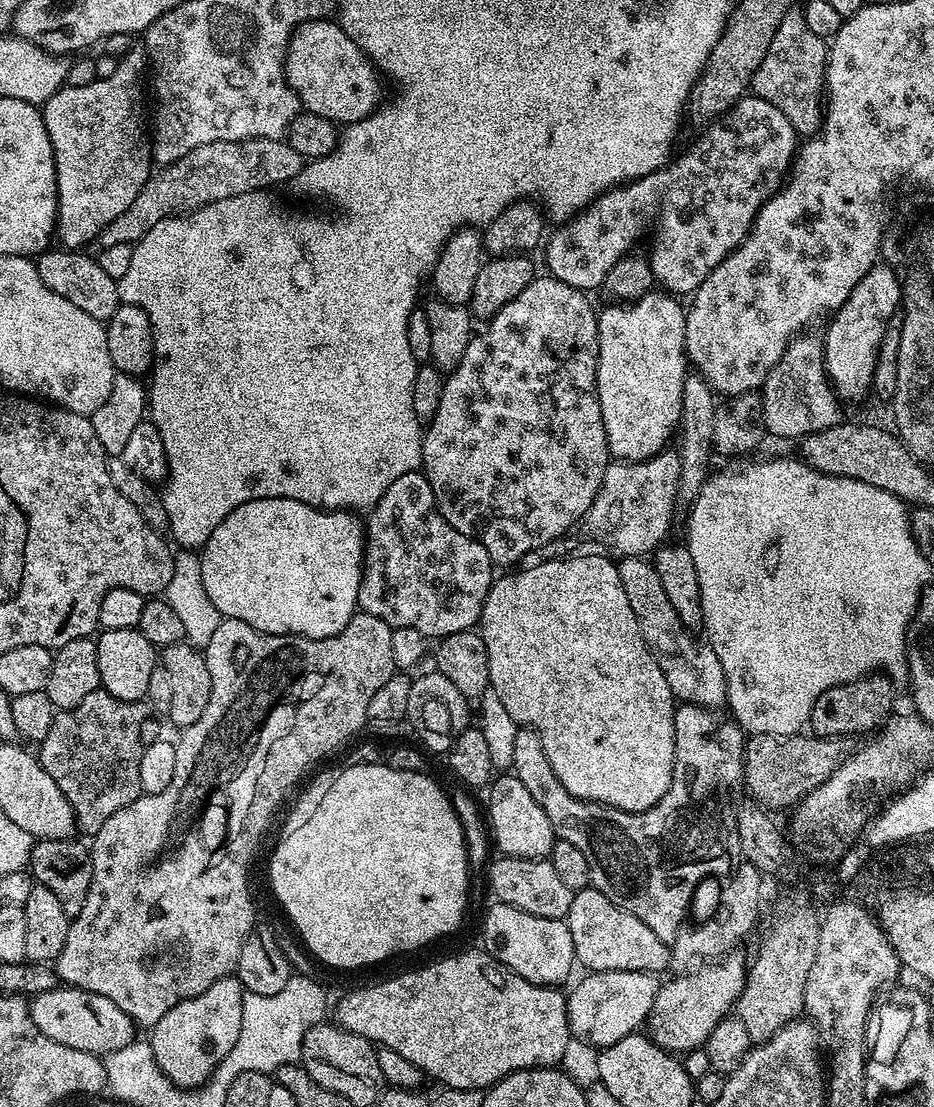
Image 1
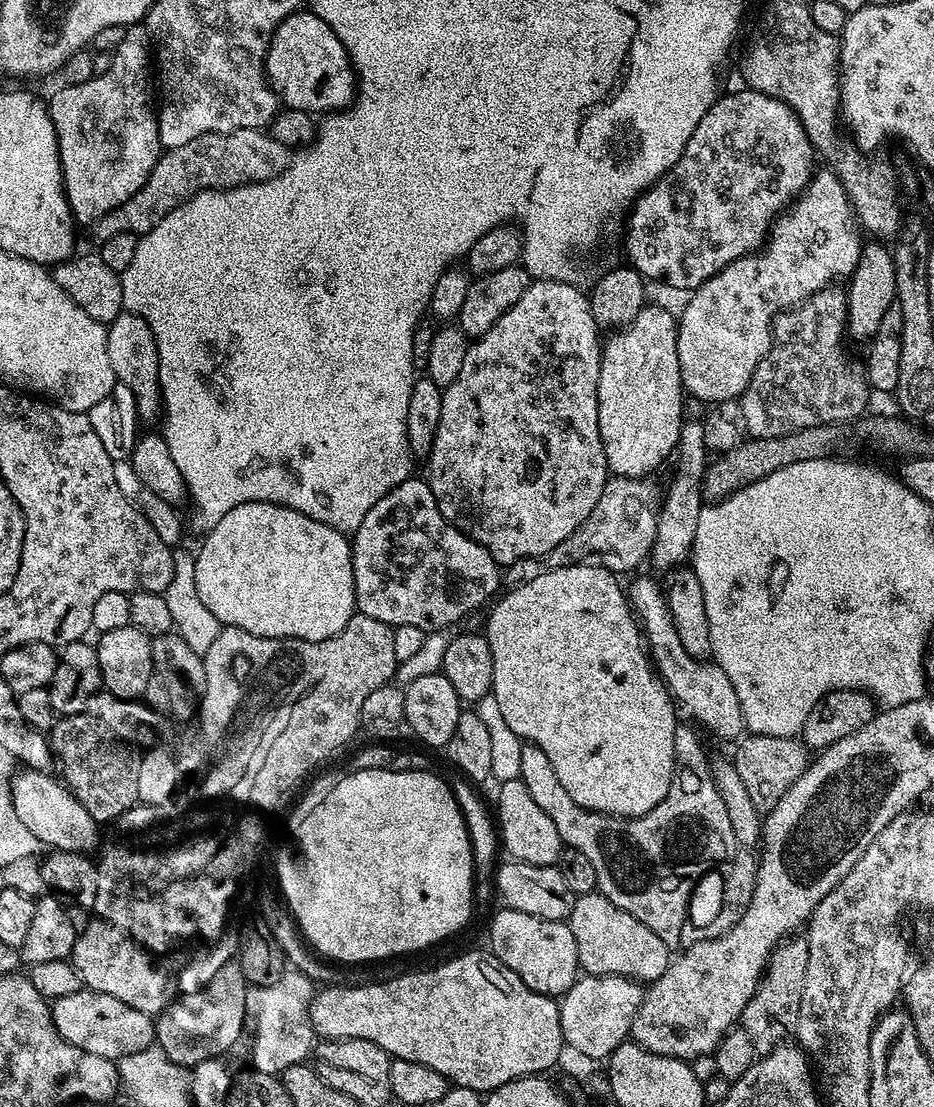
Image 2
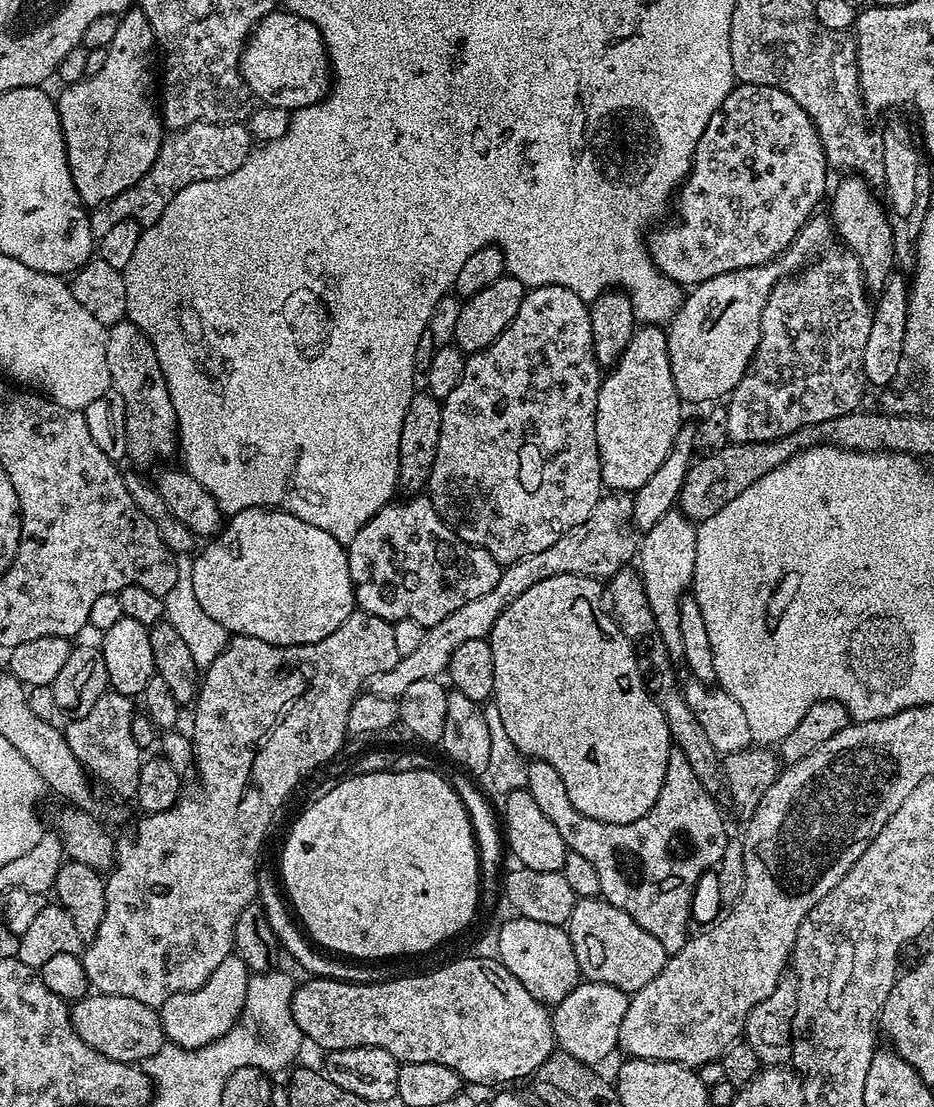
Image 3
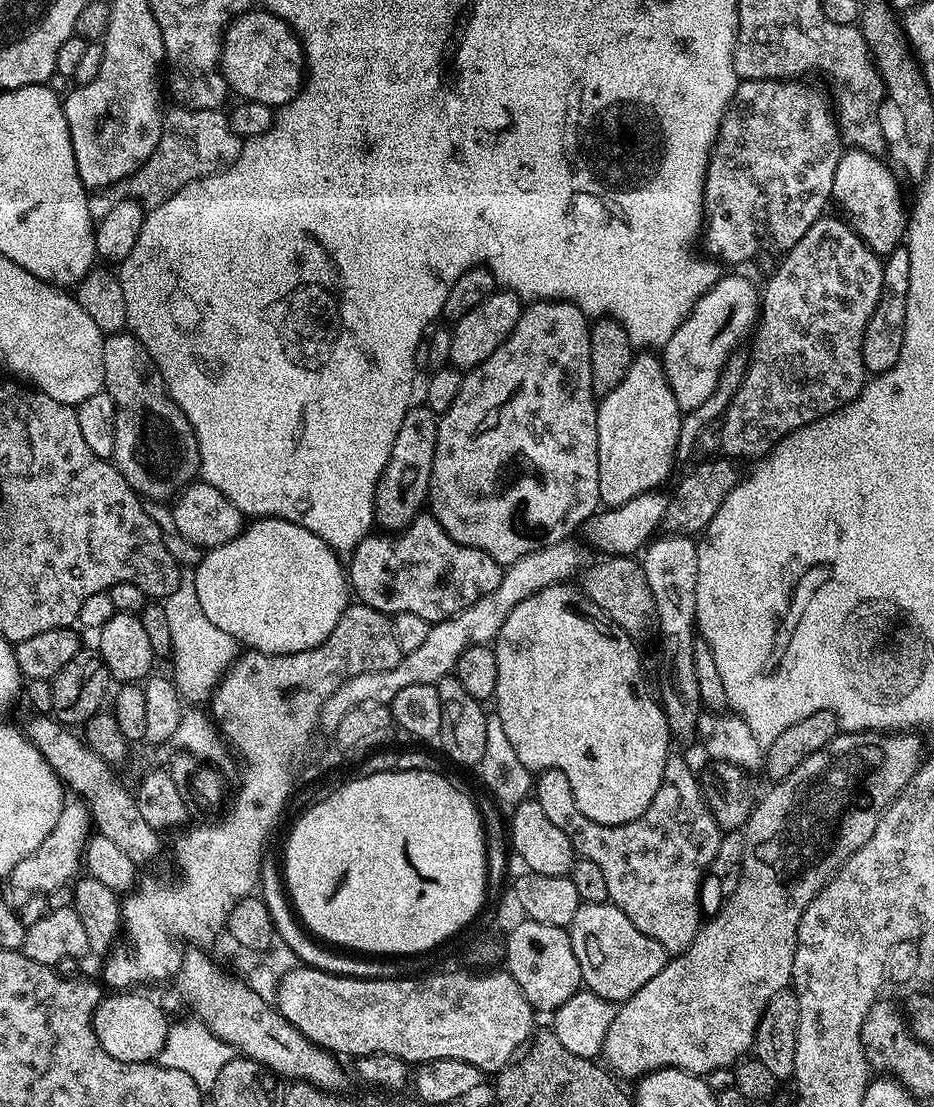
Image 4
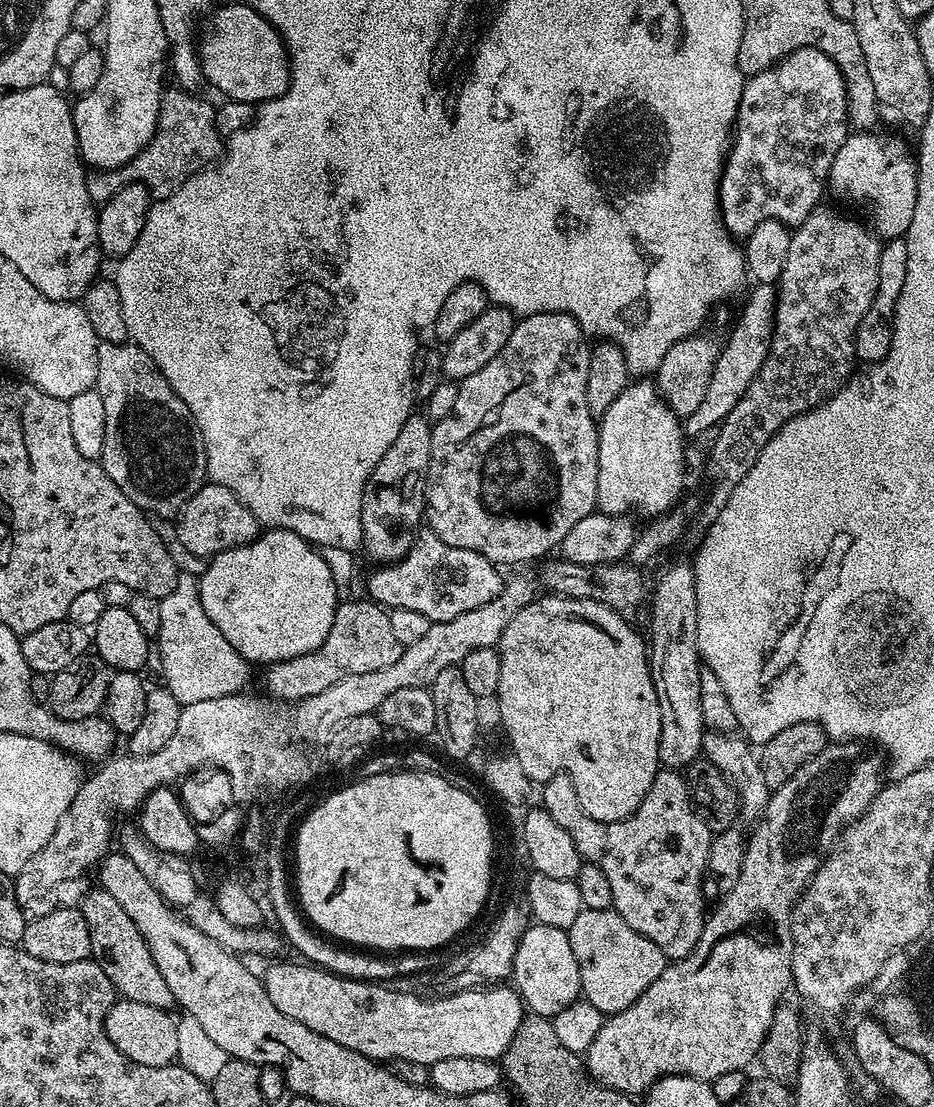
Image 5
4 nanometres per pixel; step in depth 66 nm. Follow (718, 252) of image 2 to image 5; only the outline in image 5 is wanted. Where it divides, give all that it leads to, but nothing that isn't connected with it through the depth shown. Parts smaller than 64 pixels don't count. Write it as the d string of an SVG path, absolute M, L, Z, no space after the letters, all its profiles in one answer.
M799 48L790 53L786 59L779 60L773 68L762 70L758 74L747 77L744 81L742 98L738 102L734 131L730 137L730 147L724 162L724 171L720 174L720 216L724 219L724 229L733 238L747 238L760 222L776 219L778 222L795 226L806 222L806 218L815 208L821 207L820 200L828 188L830 166L834 166L834 158L838 150L842 150L842 142L850 135L850 121L848 119L848 88L844 85L844 76L838 66L822 50L817 48Z

